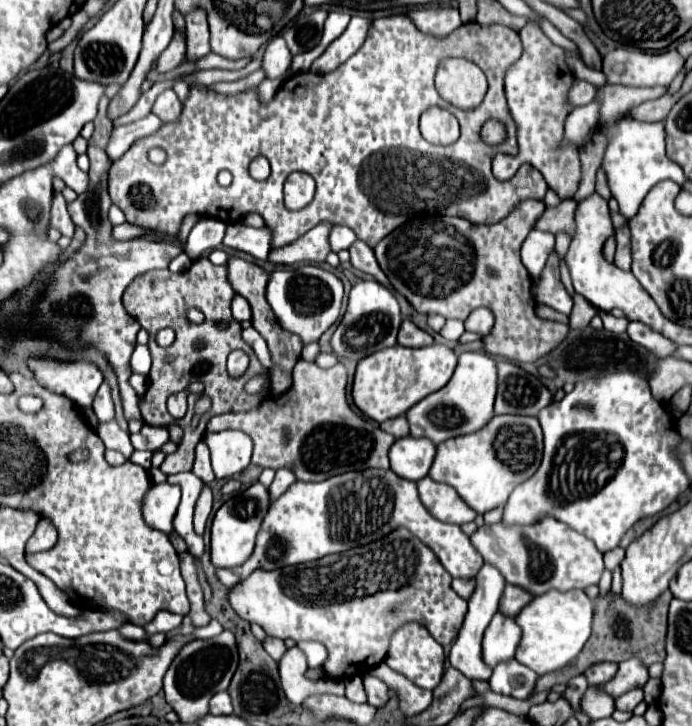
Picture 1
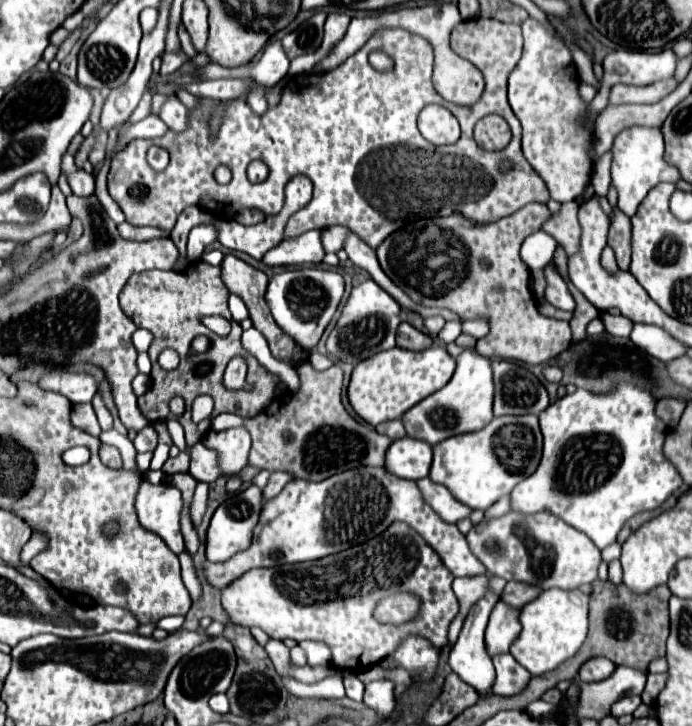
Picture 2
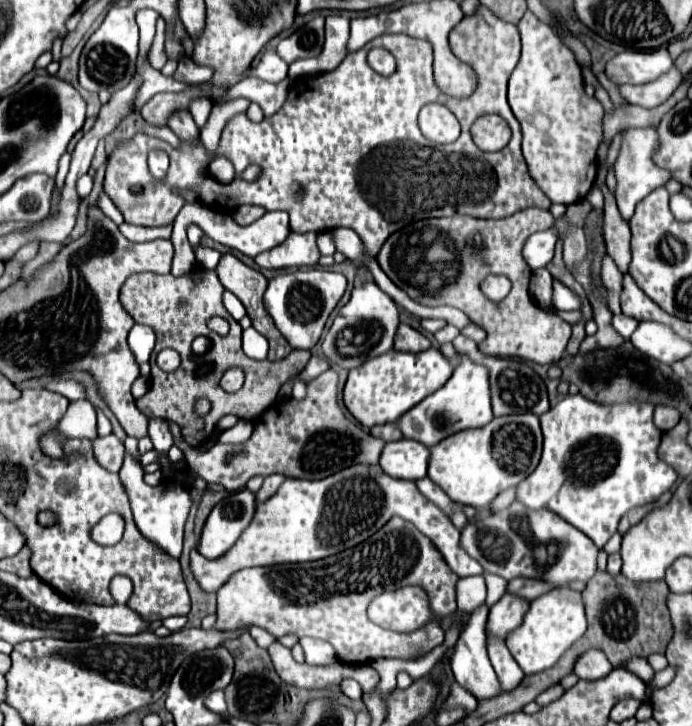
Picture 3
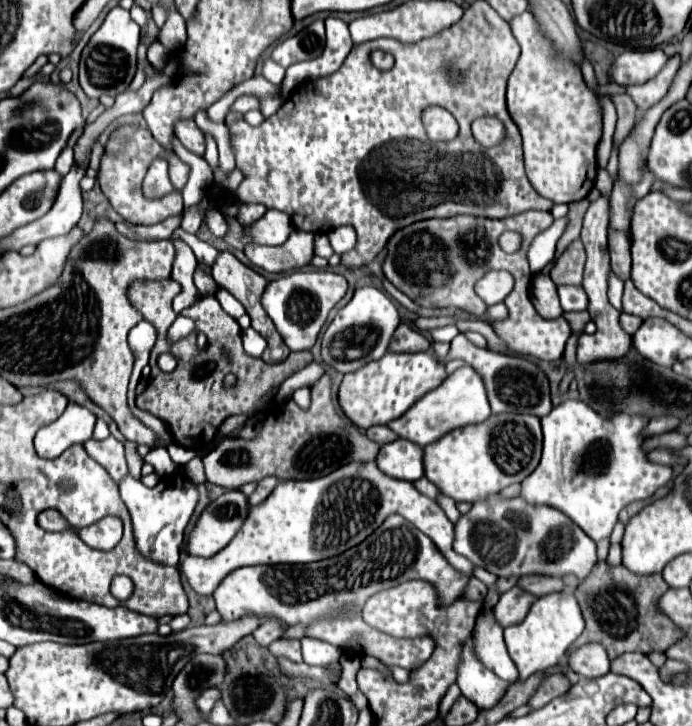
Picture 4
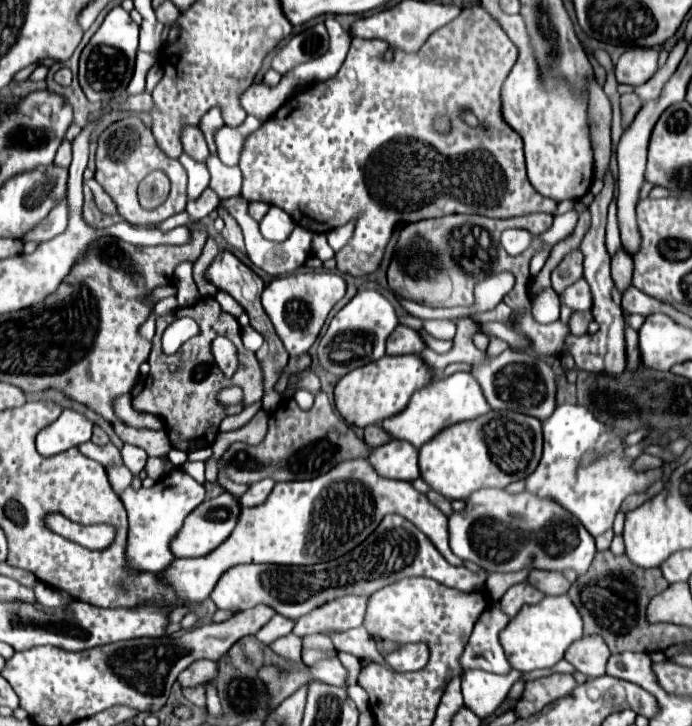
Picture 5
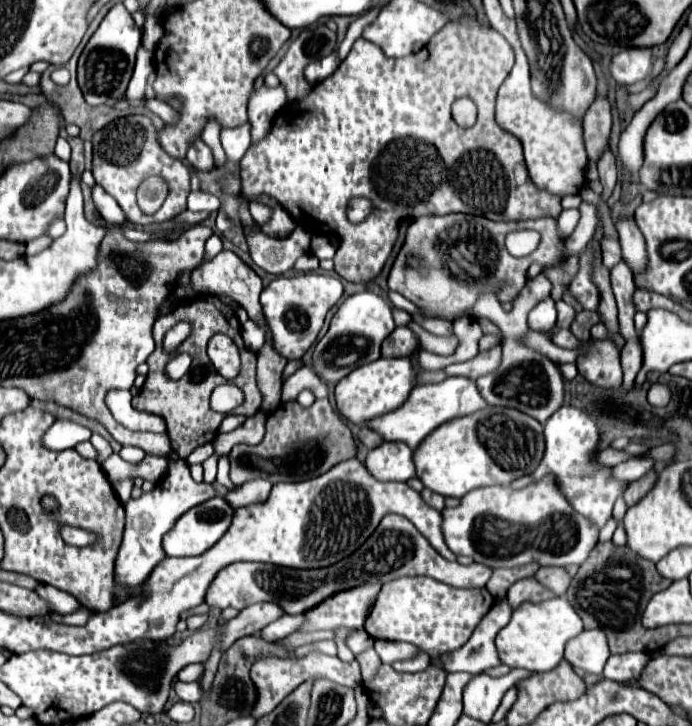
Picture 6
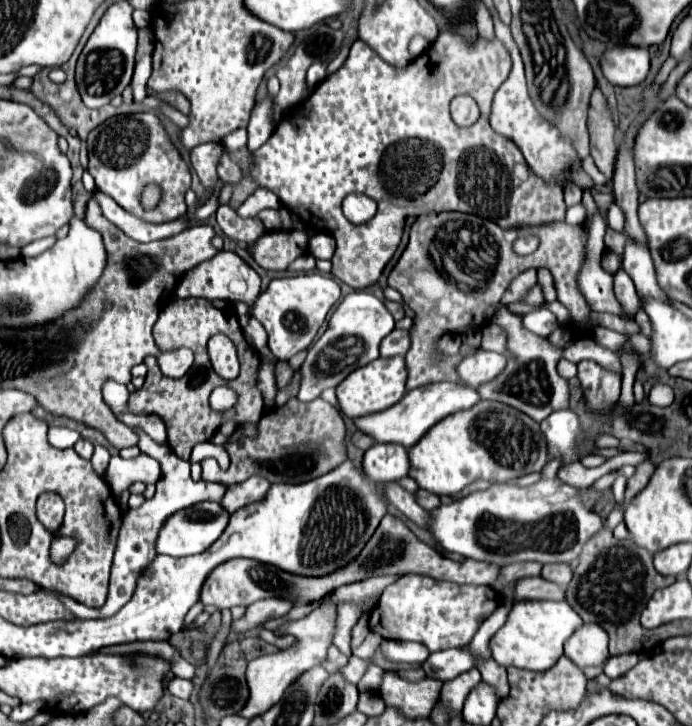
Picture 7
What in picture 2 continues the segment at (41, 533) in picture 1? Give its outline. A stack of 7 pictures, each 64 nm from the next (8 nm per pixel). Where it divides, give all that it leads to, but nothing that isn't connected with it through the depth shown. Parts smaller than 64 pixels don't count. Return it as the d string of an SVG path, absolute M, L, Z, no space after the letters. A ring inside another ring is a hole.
M32 534L32 538L26 542L26 546L22 548L22 564L28 566L28 562L32 560L34 554L38 554L40 550L44 550L44 538L40 534Z

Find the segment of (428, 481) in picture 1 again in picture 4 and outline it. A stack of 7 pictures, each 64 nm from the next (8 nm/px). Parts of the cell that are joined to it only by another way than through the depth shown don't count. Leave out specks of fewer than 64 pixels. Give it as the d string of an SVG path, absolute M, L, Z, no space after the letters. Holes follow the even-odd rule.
M420 478L420 480L416 480L416 482L414 482L414 486L418 488L418 492L422 492L424 496L428 496L428 498L432 498L432 500L440 494L440 492L438 492L438 488L436 488L428 478Z

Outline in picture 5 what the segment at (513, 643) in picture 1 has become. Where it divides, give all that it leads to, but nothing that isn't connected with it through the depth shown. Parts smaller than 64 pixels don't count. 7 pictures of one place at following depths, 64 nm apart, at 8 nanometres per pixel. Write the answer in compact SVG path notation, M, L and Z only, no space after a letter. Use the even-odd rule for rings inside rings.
M520 582L520 584L514 584L500 600L502 604L502 610L508 614L508 616L516 616L516 612L520 612L520 608L524 604L536 604L544 598L546 594L538 592L532 584L526 584L526 582Z

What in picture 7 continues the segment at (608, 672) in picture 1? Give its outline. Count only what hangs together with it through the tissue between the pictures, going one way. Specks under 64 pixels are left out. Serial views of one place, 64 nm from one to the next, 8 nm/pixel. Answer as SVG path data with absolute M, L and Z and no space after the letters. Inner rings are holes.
M582 624L564 644L564 654L580 668L598 666L608 658L608 636L598 624Z

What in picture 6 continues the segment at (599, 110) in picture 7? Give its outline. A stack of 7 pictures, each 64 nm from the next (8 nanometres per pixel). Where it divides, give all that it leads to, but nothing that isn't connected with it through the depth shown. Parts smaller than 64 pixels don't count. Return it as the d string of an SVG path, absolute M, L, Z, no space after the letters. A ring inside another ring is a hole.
M606 146L606 150L602 152L602 156L600 156L600 160L598 160L598 174L600 174L600 182L602 182L602 186L604 186L602 202L608 200L608 196L612 194L612 190L614 190L614 186L616 186L616 182L618 182L618 176L620 176L618 172L620 172L618 160L616 160L612 148Z

